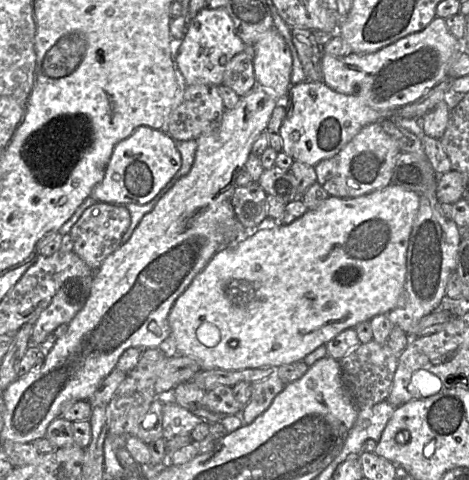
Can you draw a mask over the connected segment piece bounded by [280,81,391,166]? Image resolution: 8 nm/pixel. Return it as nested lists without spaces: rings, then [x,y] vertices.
[[[303,81],[289,89],[287,115],[280,126],[282,151],[293,161],[315,166],[336,155],[364,126],[391,117],[391,112],[379,112],[357,96],[343,94],[323,81]]]

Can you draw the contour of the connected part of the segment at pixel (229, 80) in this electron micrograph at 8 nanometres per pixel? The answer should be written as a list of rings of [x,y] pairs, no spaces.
[[[246,45],[245,50],[236,54],[226,65],[222,84],[230,87],[240,97],[246,95],[256,83],[251,61],[253,47]]]

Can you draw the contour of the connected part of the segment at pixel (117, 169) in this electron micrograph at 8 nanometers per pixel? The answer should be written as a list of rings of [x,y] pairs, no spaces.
[[[140,126],[121,142],[111,155],[103,180],[95,185],[90,197],[109,204],[150,202],[181,167],[181,155],[175,140],[165,131]]]

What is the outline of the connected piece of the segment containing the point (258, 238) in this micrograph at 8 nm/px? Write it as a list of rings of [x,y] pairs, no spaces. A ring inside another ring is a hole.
[[[389,184],[354,198],[329,195],[317,208],[308,209],[305,214],[290,224],[278,224],[274,228],[250,231],[246,239],[218,251],[173,304],[168,322],[171,328],[170,337],[174,340],[177,354],[194,359],[202,371],[279,367],[303,360],[308,354],[319,346],[325,345],[347,328],[354,328],[360,322],[370,321],[378,314],[388,314],[397,307],[404,290],[407,248],[418,208],[419,194],[398,185]]]

